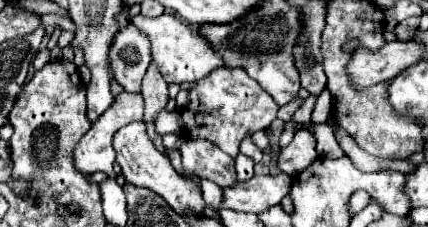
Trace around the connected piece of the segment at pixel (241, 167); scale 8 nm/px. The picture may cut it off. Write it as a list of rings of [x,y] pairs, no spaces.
[[[240,153],[240,155],[236,157],[236,173],[238,173],[238,179],[240,179],[240,181],[244,181],[246,173],[254,175],[254,161],[250,161],[250,157],[246,157],[246,155]]]

